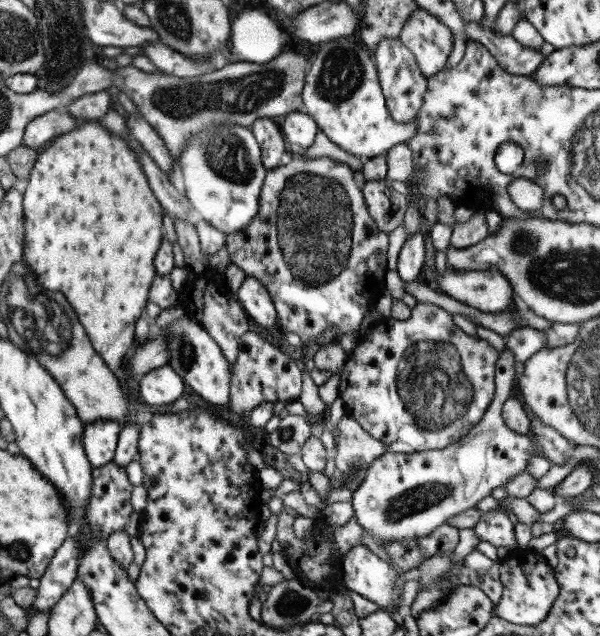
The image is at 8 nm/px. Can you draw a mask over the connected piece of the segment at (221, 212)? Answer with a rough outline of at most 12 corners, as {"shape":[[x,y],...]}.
{"shape":[[207,125],[177,161],[198,219],[227,236],[268,170],[249,128]]}

